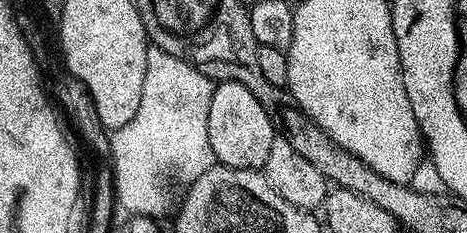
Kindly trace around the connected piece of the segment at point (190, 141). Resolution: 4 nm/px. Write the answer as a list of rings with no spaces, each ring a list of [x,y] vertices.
[[[150,45],[147,49],[147,77],[143,77],[143,97],[139,101],[139,109],[135,112],[135,117],[131,117],[131,121],[127,121],[127,125],[123,125],[123,129],[112,132],[109,141],[108,154],[113,155],[113,168],[111,174],[113,177],[113,193],[115,203],[118,208],[121,207],[126,212],[126,216],[148,215],[150,217],[158,217],[167,206],[170,205],[173,195],[171,190],[175,187],[180,189],[188,189],[193,182],[199,177],[203,177],[203,173],[207,173],[207,169],[215,166],[213,158],[213,150],[211,149],[211,137],[207,133],[207,113],[211,113],[211,97],[213,96],[214,80],[208,79],[198,67],[193,67],[185,59],[175,57],[171,53],[167,53],[163,49]]]

